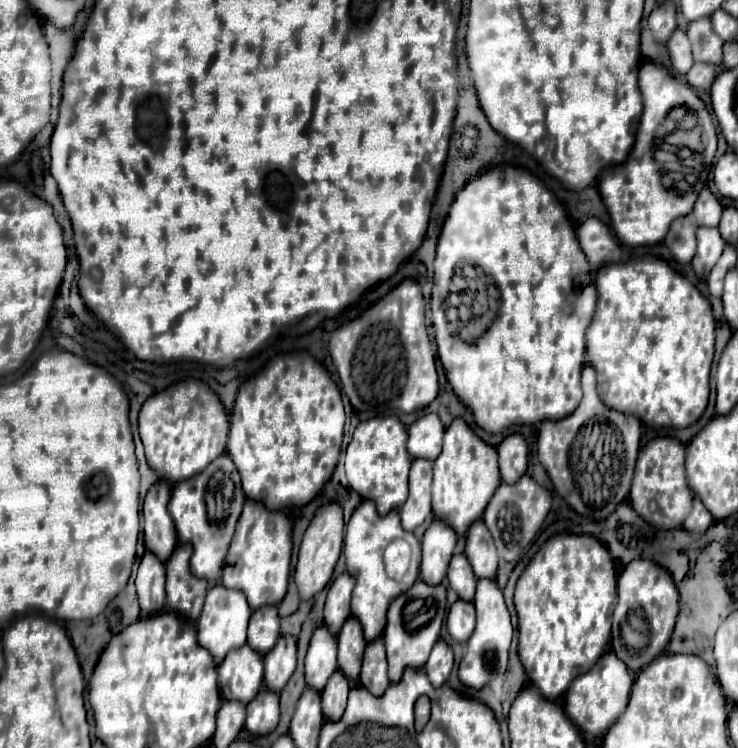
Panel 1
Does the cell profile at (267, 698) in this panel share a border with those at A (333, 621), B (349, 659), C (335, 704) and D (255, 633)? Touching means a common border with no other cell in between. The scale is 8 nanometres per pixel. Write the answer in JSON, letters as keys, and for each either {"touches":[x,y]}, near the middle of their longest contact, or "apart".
{"A":"apart","B":"apart","C":"apart","D":"apart"}

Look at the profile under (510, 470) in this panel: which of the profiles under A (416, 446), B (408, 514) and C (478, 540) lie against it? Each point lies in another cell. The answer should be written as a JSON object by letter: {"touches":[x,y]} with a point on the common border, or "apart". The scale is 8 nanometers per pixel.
{"A":"apart","B":"apart","C":"apart"}

